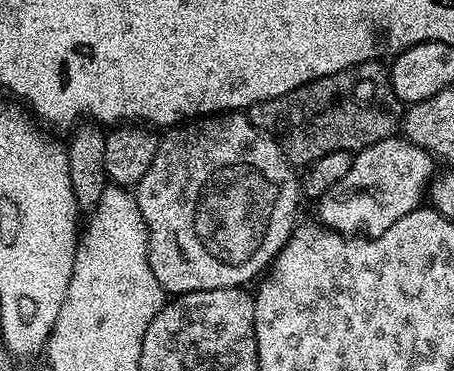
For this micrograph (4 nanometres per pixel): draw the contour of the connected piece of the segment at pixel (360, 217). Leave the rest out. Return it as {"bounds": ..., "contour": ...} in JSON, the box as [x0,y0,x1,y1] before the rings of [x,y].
{"bounds":[316,134,435,238],"contour":[[[394,134],[356,153],[351,170],[327,194],[316,201],[317,216],[324,227],[343,236],[372,238],[382,236],[399,218],[422,207],[435,175],[434,157],[409,140]]]}

